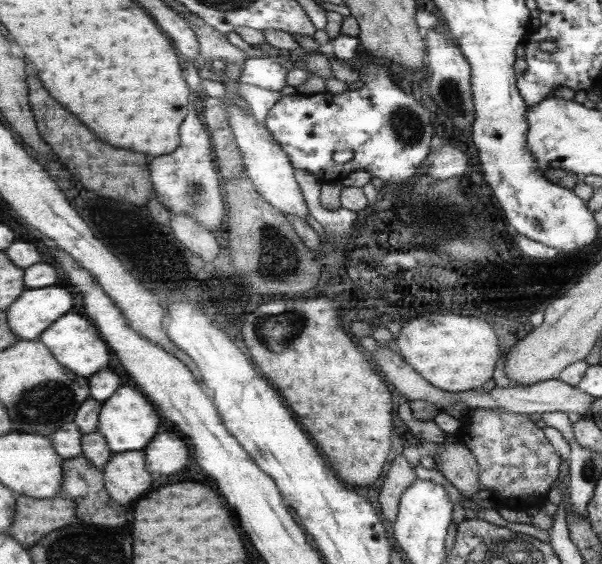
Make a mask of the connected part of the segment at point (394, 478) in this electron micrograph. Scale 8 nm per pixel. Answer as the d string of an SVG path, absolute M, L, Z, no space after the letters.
M399 453L393 463L390 463L389 471L385 475L381 491L379 491L379 503L386 521L395 521L399 513L401 496L416 479L411 463L402 453Z

